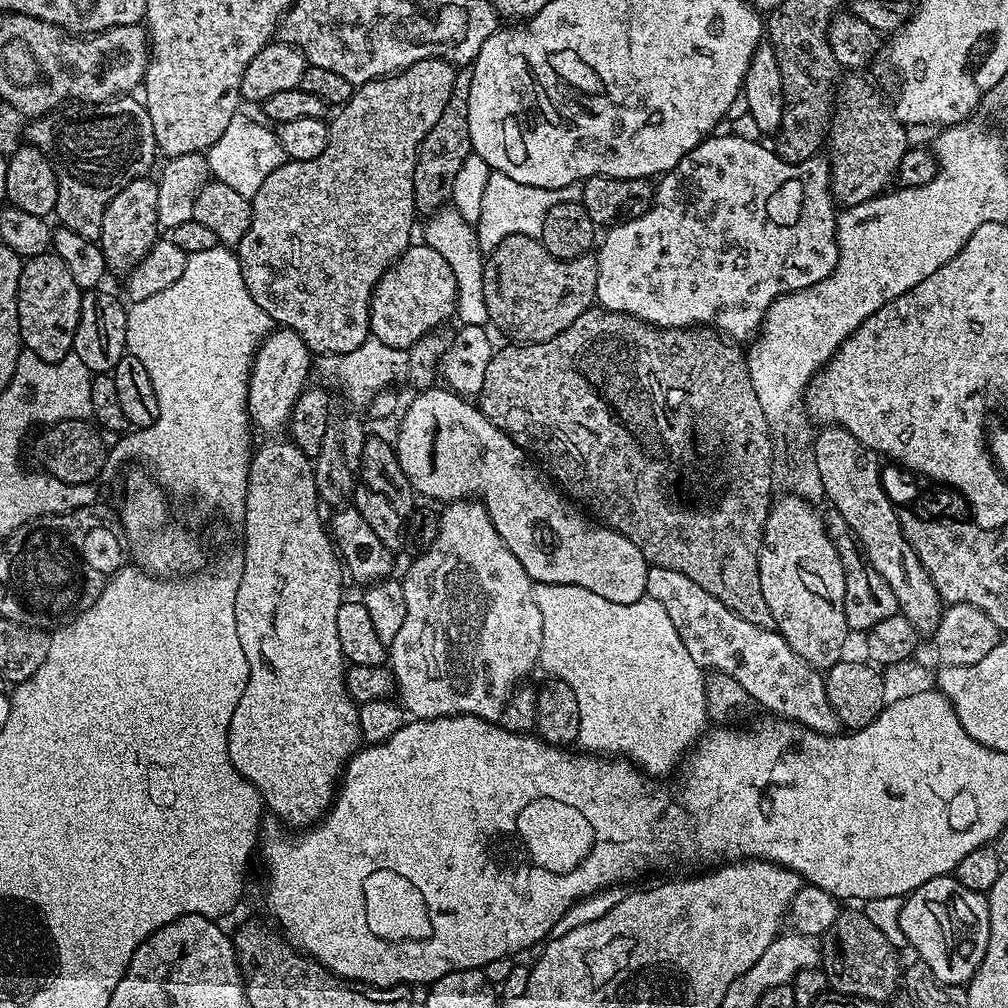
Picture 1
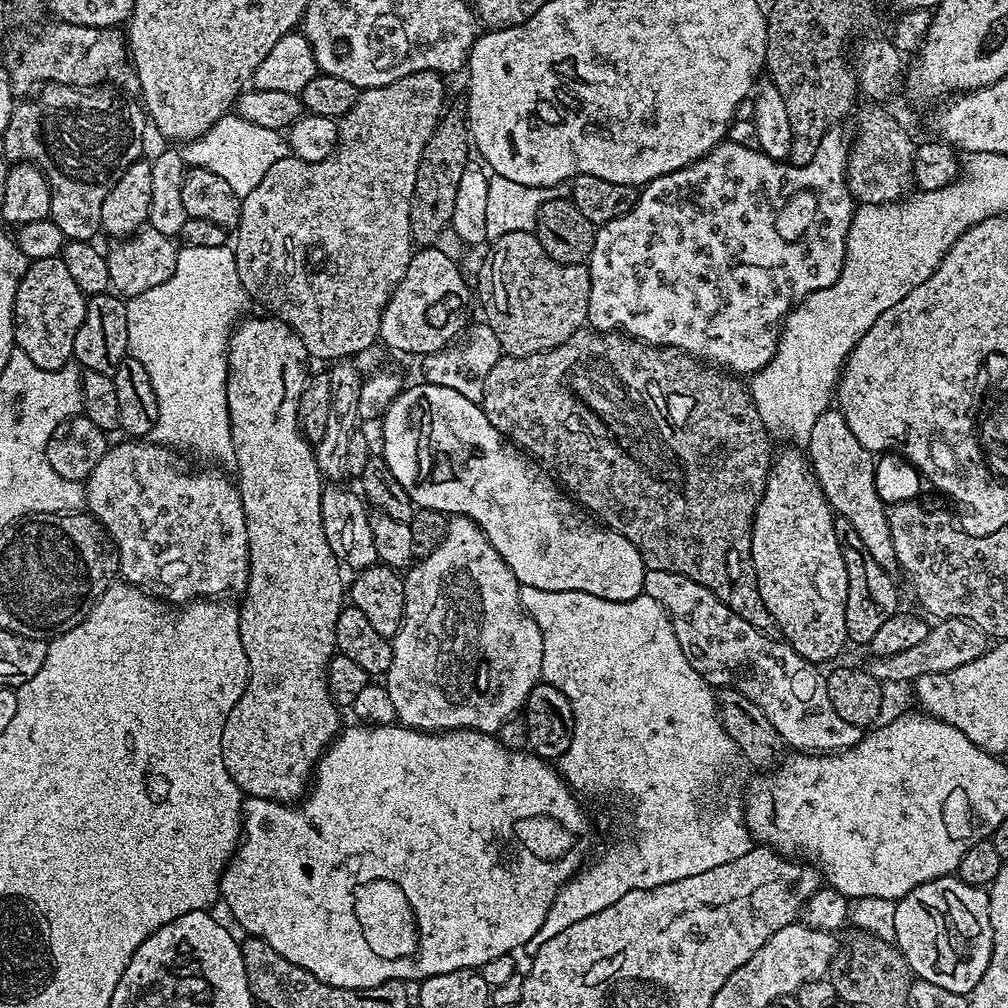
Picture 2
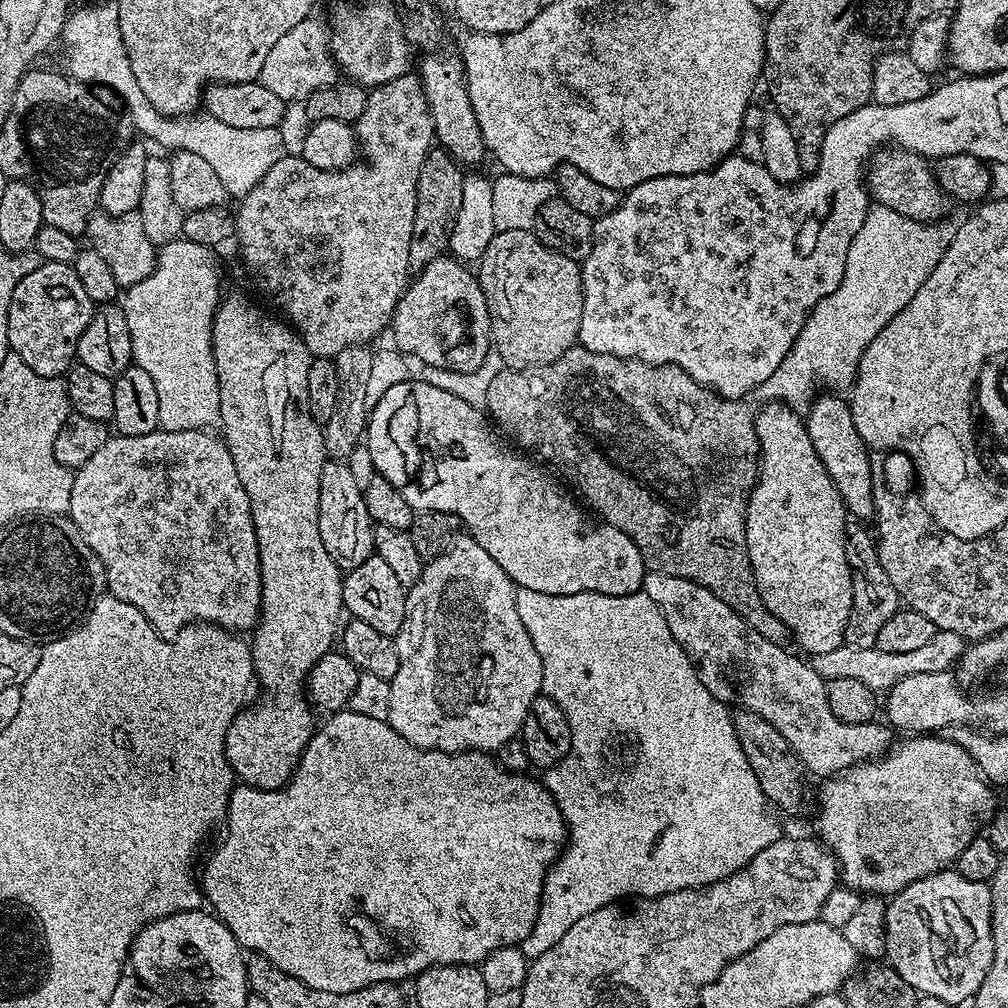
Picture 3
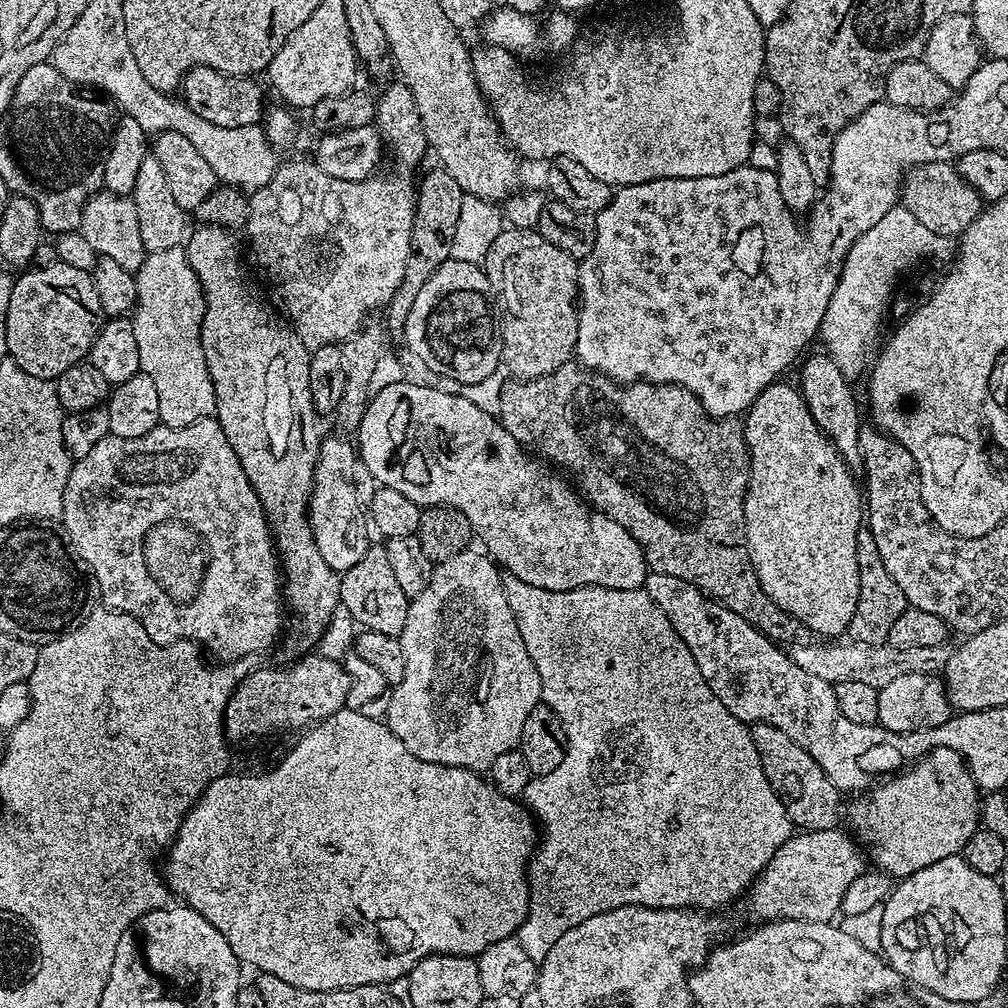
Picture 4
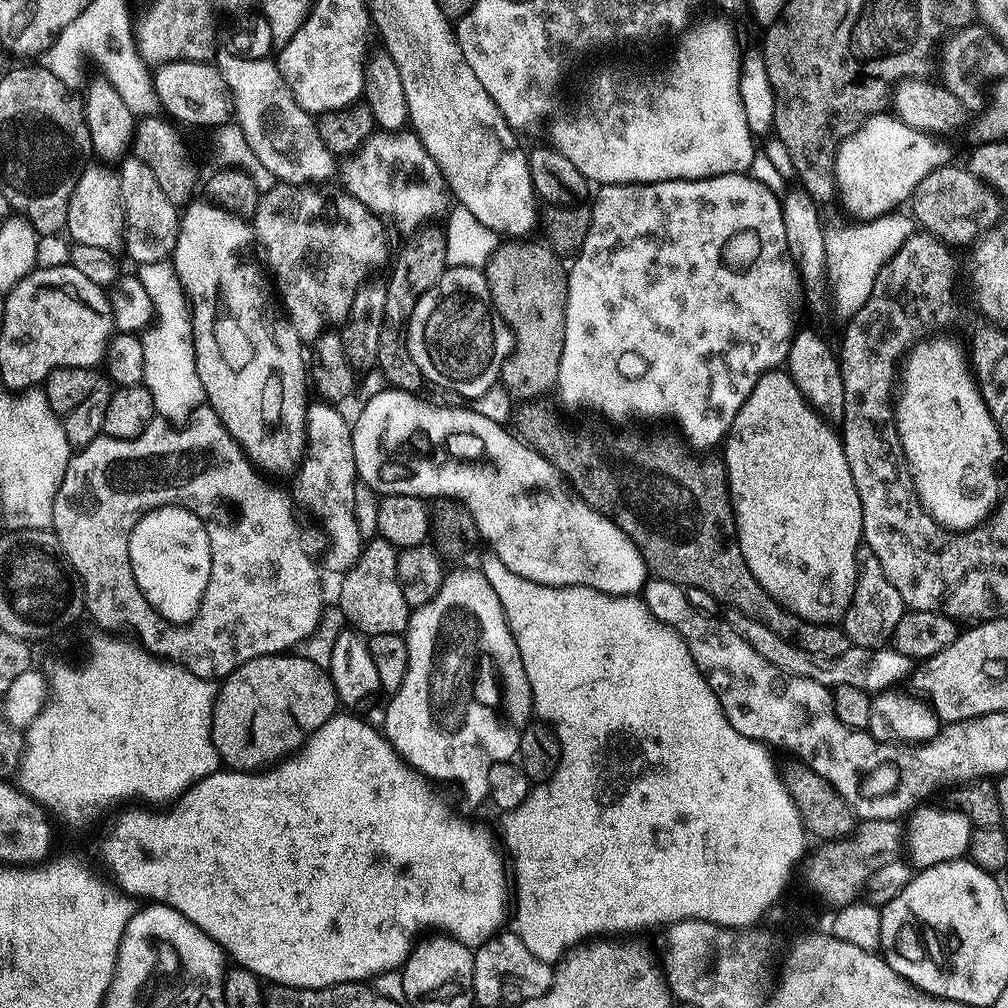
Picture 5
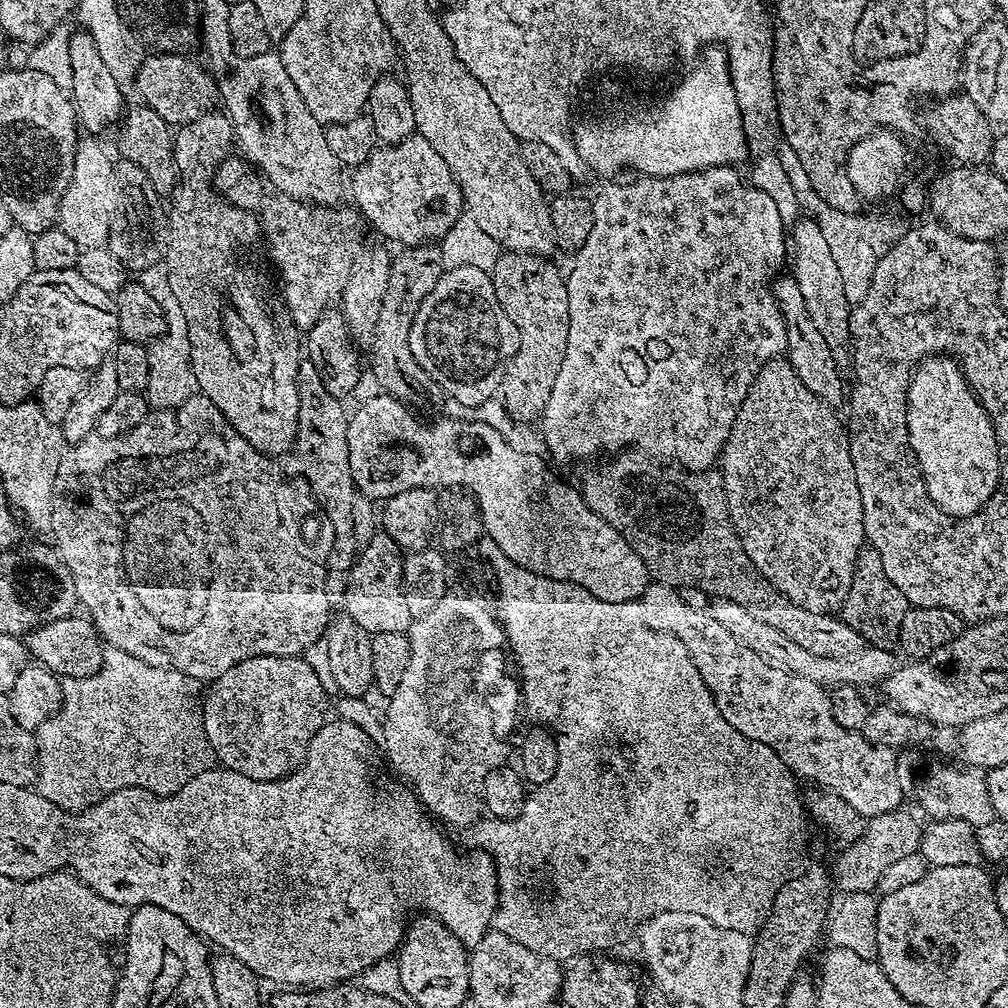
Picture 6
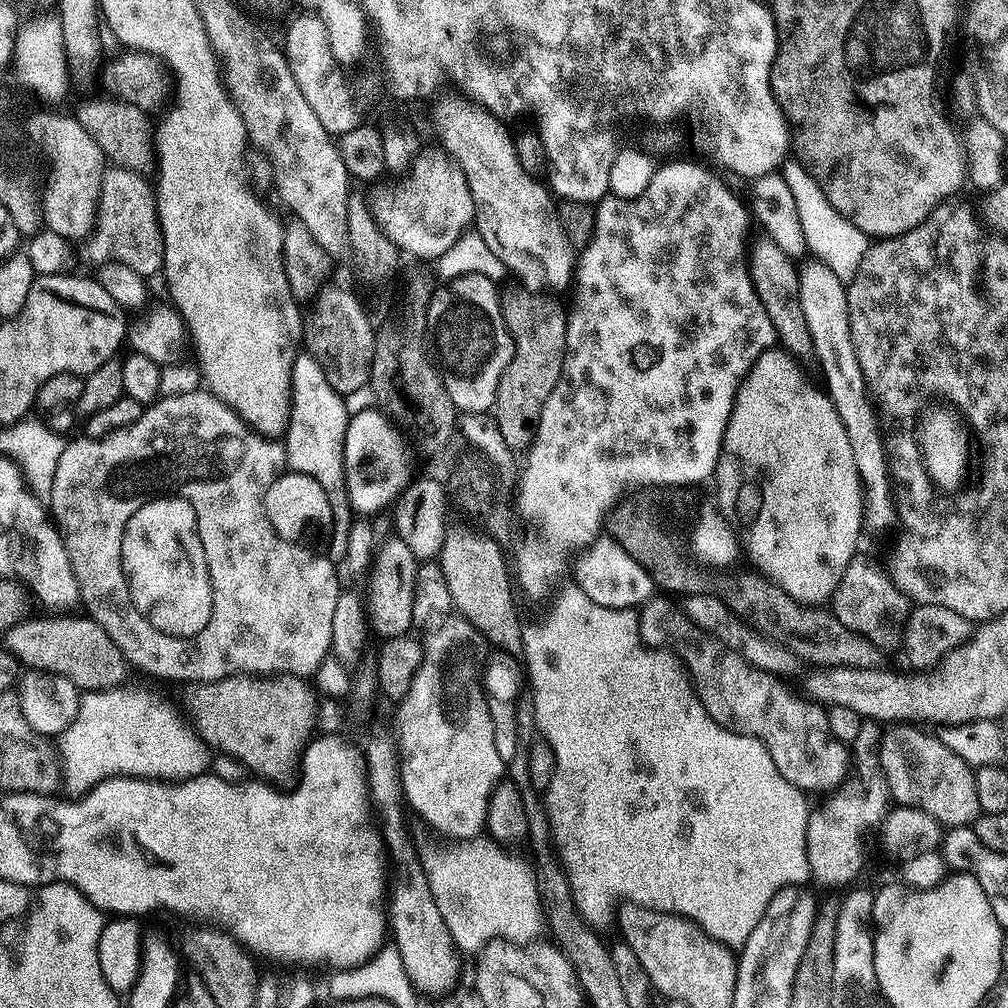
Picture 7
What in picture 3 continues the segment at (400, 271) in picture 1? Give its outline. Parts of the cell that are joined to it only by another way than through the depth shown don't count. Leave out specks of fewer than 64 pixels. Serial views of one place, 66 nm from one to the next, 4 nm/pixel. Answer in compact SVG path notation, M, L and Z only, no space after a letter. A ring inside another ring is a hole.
M448 254L429 262L415 273L414 279L397 302L390 325L391 332L396 339L395 347L409 357L417 356L421 365L462 372L478 370L493 347L493 339L491 314L488 312L486 294L477 280L477 273Z

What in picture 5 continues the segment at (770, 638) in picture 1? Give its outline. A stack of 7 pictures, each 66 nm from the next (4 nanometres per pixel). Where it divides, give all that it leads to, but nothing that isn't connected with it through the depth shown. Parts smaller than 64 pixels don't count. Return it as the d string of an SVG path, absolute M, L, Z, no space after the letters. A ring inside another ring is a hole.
M655 578L649 579L642 589L643 602L654 614L654 618L668 624L686 642L698 670L706 678L710 690L714 690L730 726L734 726L738 734L769 746L777 744L778 747L793 752L796 755L793 757L799 763L815 770L822 778L826 778L826 782L830 782L830 786L834 786L834 790L838 790L838 794L842 794L844 801L852 807L853 813L861 821L888 820L888 812L892 812L892 808L904 808L904 804L908 804L908 792L904 792L904 800L872 800L872 796L892 792L902 784L904 772L908 774L913 771L911 751L900 752L899 743L875 740L867 730L843 724L834 714L832 694L825 684L779 672L762 654L758 654L758 650L754 650L754 646L735 626L729 621L727 624L716 616L699 612L688 601L687 595L689 593L681 585Z

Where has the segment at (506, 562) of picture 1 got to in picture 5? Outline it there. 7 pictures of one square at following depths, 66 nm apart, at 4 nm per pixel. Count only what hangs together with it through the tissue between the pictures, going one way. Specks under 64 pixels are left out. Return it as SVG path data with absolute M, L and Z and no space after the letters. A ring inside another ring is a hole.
M479 567L456 568L453 572L451 569L445 575L438 594L434 594L434 598L430 602L426 602L422 607L411 609L408 618L406 639L408 642L408 669L406 670L406 678L402 682L400 689L391 693L389 700L392 701L389 702L388 709L384 712L382 731L410 767L417 768L419 772L434 782L439 782L439 780L457 780L470 795L483 797L488 791L490 766L511 761L519 753L521 729L523 729L525 724L529 723L530 717L533 715L533 710L532 687L526 676L526 666L522 666L522 654L518 654L516 639L506 622L506 614L504 613L502 602L498 602L498 594L494 594L493 587L490 586L490 582L486 582L486 578L480 572ZM476 668L493 668L496 671L496 676L500 679L501 686L504 687L504 712L508 715L508 720L513 725L503 724L500 721L499 714L476 693Z

